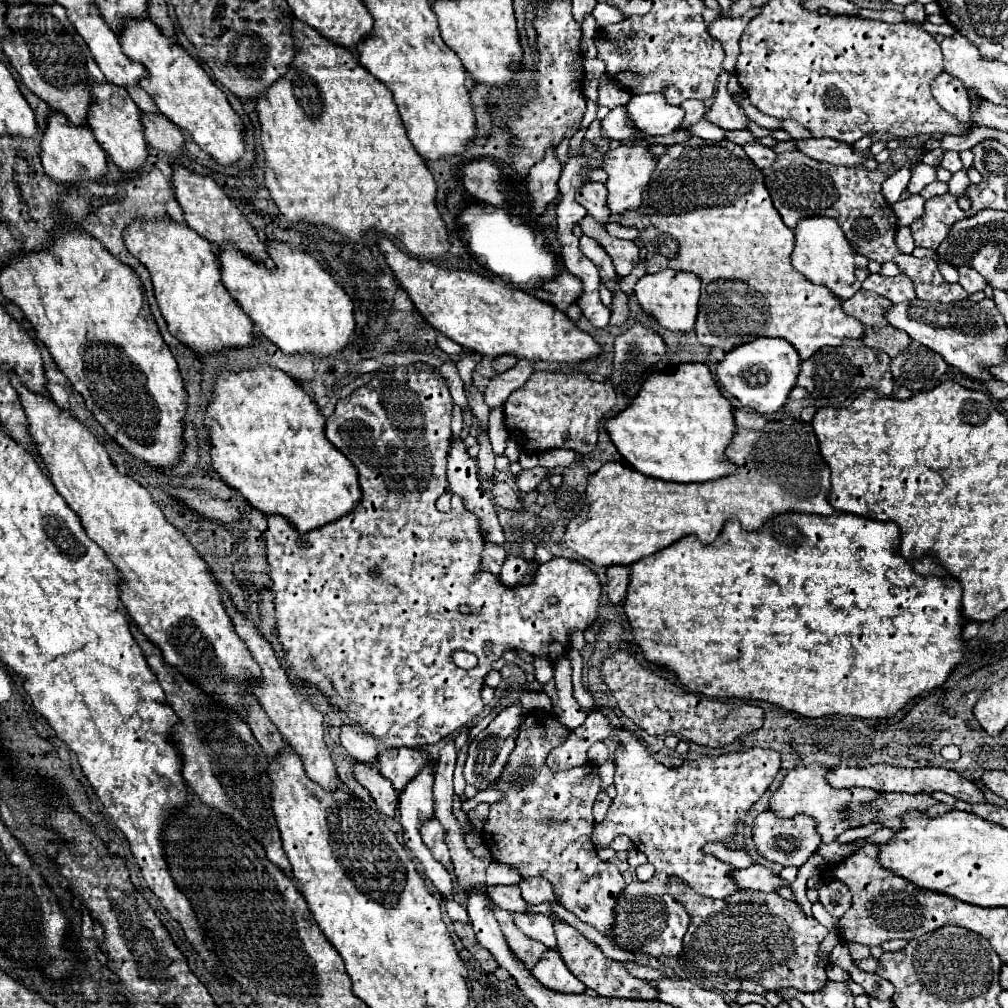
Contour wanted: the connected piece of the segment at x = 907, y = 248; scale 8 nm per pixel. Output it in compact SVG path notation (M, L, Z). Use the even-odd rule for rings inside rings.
M900 227L896 231L896 243L898 247L904 251L904 253L912 253L914 249L914 239L912 239L912 233L910 233L910 227Z

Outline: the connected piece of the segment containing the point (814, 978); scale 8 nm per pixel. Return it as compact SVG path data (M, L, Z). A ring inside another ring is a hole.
M670 879L668 887L670 887L672 897L674 897L676 901L680 901L680 903L684 905L684 909L688 911L688 915L690 915L690 925L688 925L688 931L686 931L686 935L684 935L682 959L684 959L686 969L688 969L690 973L694 973L698 979L708 979L708 981L712 981L712 983L728 981L728 979L740 979L740 981L748 979L748 981L760 983L760 985L762 985L764 989L768 989L768 991L774 991L774 989L780 989L780 987L794 987L794 989L804 991L804 993L818 991L818 989L822 989L822 983L828 981L828 979L826 979L826 973L824 973L824 969L826 969L826 965L828 965L828 959L824 959L824 963L818 963L818 955L816 955L818 945L820 945L820 941L826 937L828 929L822 927L816 919L808 919L808 917L800 911L800 907L798 907L794 901L782 899L778 893L760 893L760 891L736 891L734 895L724 897L724 899L710 899L710 897L700 897L700 895L696 895L686 883L682 883L682 881L678 881L678 879Z

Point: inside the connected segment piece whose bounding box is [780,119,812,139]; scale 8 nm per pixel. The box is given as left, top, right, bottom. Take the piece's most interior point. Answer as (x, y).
(794, 129)

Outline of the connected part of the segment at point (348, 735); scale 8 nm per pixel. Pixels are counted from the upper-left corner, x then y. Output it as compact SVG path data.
M342 725L340 727L340 743L356 761L362 761L368 765L376 763L378 741L372 735L366 735L360 727Z

